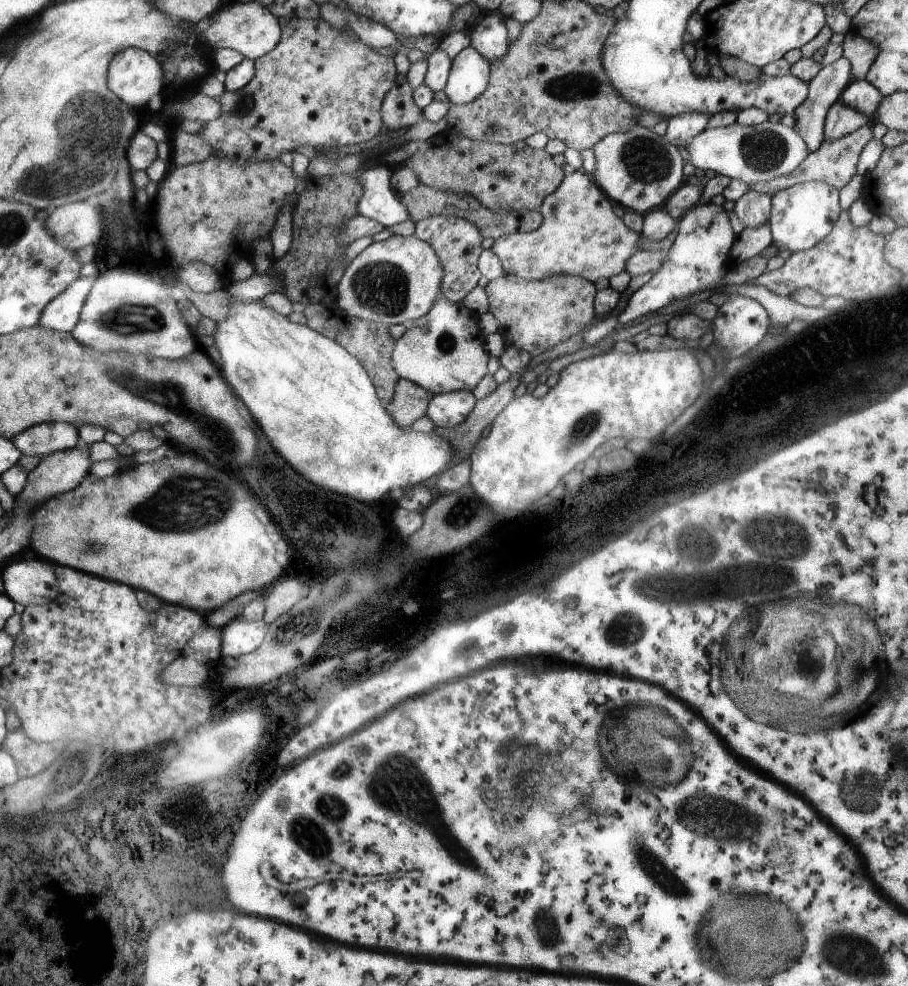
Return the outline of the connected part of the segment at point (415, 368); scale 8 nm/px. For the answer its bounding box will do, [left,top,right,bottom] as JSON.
[392,298,488,395]

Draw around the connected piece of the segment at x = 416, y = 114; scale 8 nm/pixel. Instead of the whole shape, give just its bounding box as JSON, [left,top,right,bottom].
[380,75,422,132]

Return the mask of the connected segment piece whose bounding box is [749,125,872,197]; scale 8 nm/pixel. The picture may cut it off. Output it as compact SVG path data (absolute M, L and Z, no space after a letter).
M863 125L856 131L850 132L848 135L842 136L834 141L826 139L819 145L817 150L807 153L807 156L787 174L772 178L768 181L761 181L750 186L752 191L768 194L770 197L775 191L784 189L785 187L802 183L805 181L821 181L832 185L833 188L839 190L845 183L856 173L856 164L859 153L867 141L872 137L872 130L869 126Z

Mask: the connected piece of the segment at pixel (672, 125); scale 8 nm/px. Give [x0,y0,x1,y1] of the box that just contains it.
[664,113,710,148]

